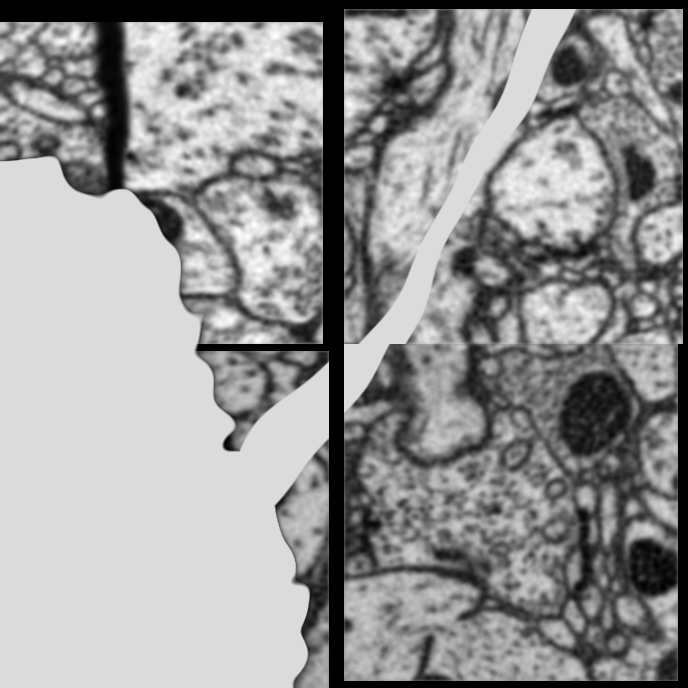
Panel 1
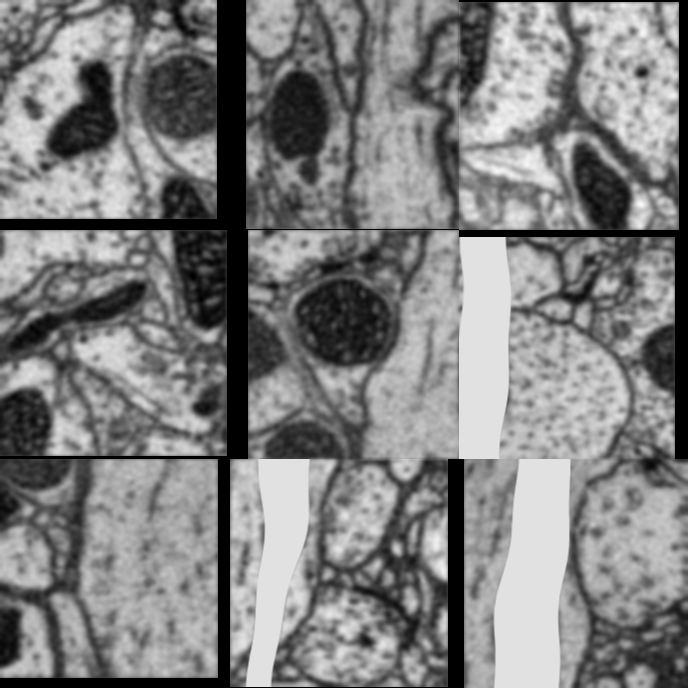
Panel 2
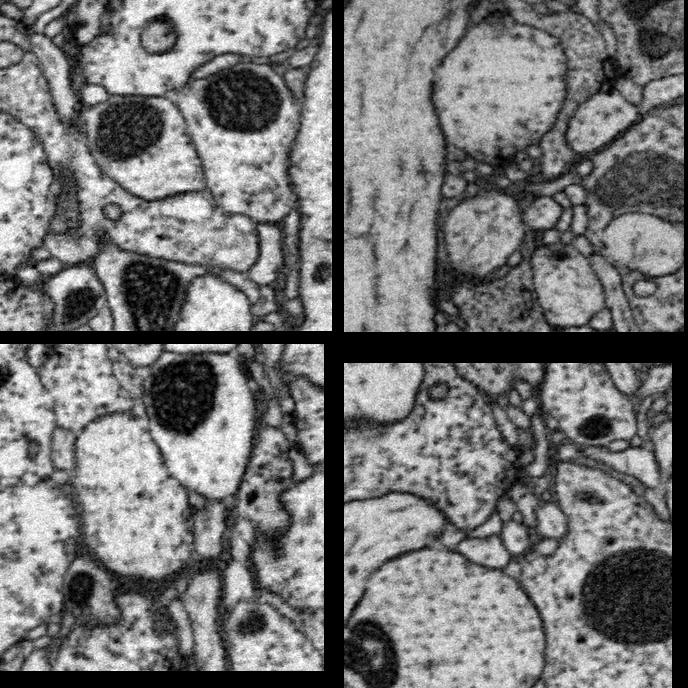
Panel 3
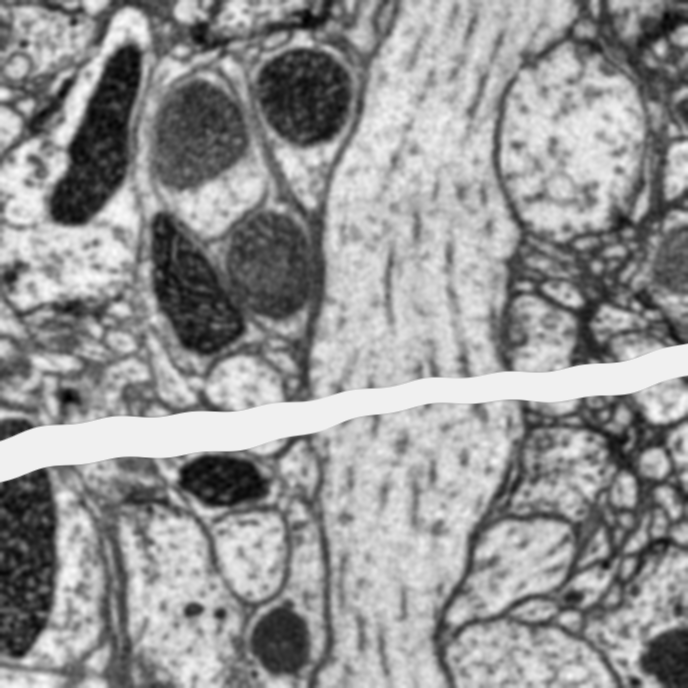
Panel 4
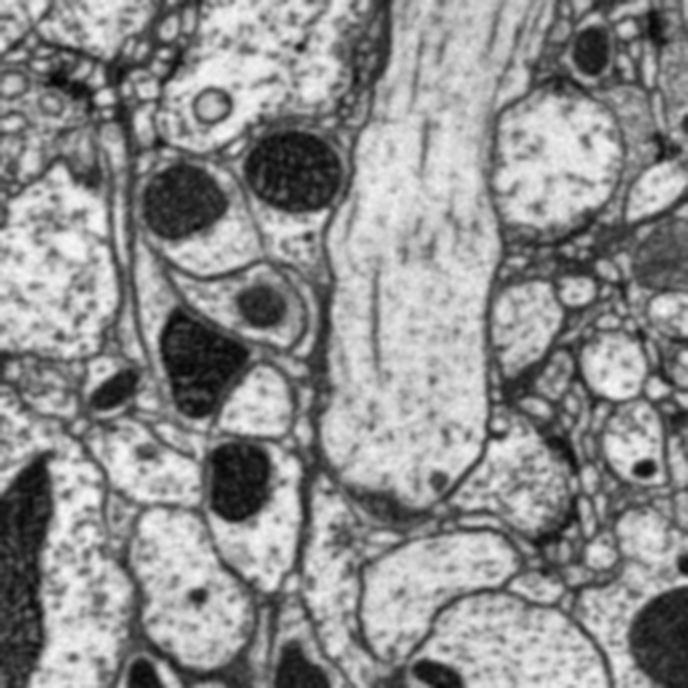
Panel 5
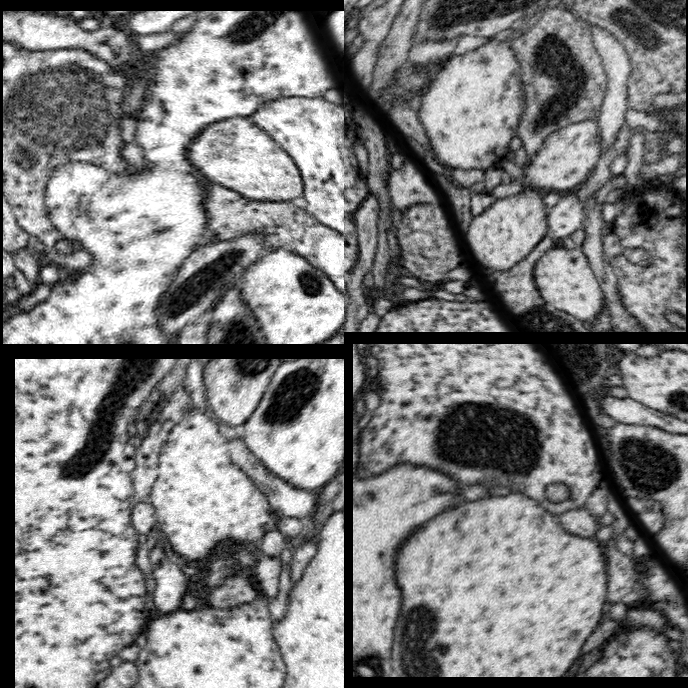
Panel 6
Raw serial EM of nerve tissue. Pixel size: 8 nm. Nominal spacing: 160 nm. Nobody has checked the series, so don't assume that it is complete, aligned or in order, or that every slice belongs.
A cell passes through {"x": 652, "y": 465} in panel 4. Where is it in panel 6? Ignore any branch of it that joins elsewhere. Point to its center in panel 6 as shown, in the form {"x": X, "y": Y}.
{"x": 680, "y": 386}

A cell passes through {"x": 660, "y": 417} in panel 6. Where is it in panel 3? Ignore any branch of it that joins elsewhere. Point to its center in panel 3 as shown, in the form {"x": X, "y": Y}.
{"x": 640, "y": 463}

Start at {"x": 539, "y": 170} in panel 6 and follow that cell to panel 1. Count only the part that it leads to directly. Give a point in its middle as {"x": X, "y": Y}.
{"x": 664, "y": 235}

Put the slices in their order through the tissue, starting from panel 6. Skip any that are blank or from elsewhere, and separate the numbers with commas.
6, 1, 3, 5, 2, 4

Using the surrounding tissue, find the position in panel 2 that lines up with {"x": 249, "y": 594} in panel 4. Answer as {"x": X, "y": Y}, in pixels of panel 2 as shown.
{"x": 259, "y": 59}

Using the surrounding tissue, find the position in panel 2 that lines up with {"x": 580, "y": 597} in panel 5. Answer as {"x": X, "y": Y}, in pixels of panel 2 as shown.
{"x": 595, "y": 322}

